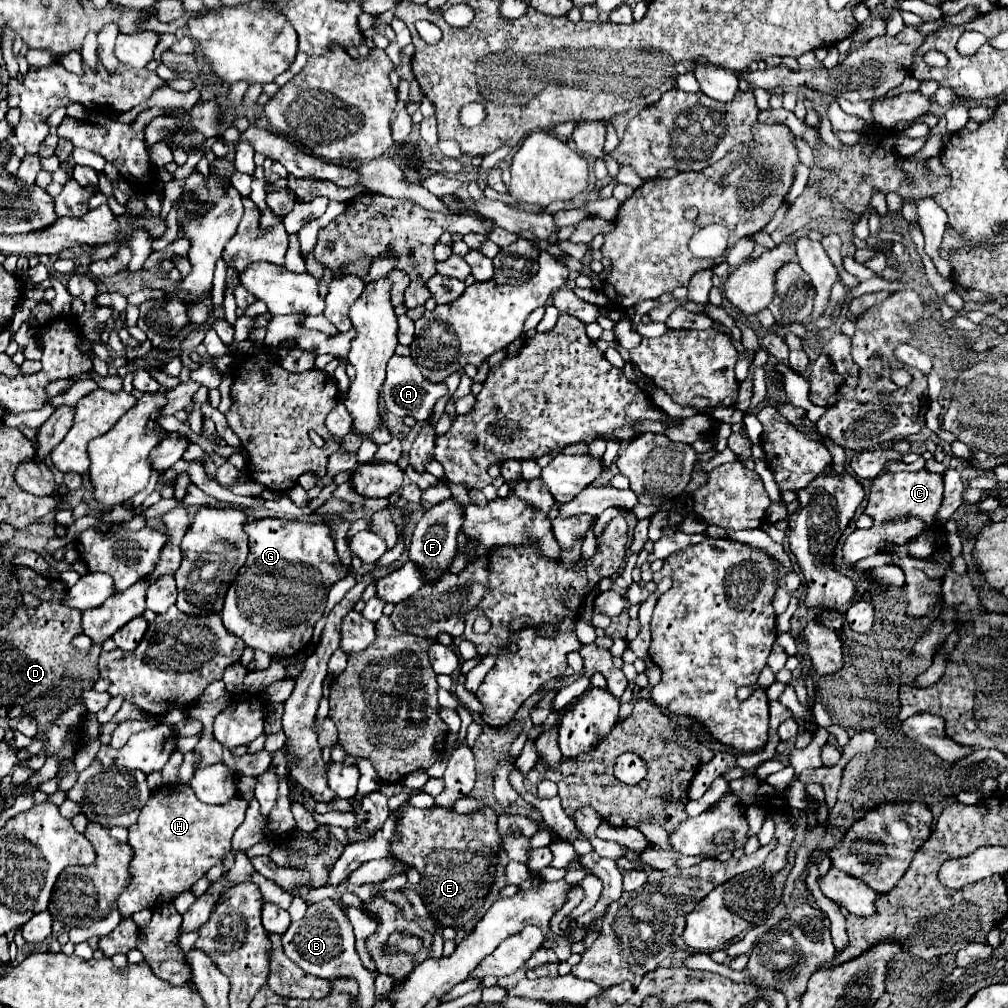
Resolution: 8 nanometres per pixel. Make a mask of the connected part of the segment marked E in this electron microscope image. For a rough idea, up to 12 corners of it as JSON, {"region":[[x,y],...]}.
{"region":[[397,808],[391,856],[439,926],[471,930],[495,882],[497,812]]}

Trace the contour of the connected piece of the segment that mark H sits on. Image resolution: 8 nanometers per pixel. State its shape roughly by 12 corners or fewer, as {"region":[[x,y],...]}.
{"region":[[153,790],[129,828],[121,918],[175,900],[231,850],[247,800]]}

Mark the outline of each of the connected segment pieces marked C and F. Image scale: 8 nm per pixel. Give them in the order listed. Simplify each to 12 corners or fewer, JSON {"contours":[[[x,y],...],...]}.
{"contours":[[[885,472],[865,514],[875,524],[919,516],[937,524],[943,476]],[[453,498],[419,518],[409,560],[425,584],[449,572],[463,526]]]}

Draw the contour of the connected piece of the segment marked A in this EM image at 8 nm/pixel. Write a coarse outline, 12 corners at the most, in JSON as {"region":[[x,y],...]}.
{"region":[[393,356],[381,390],[395,416],[423,422],[449,394],[413,358]]}

